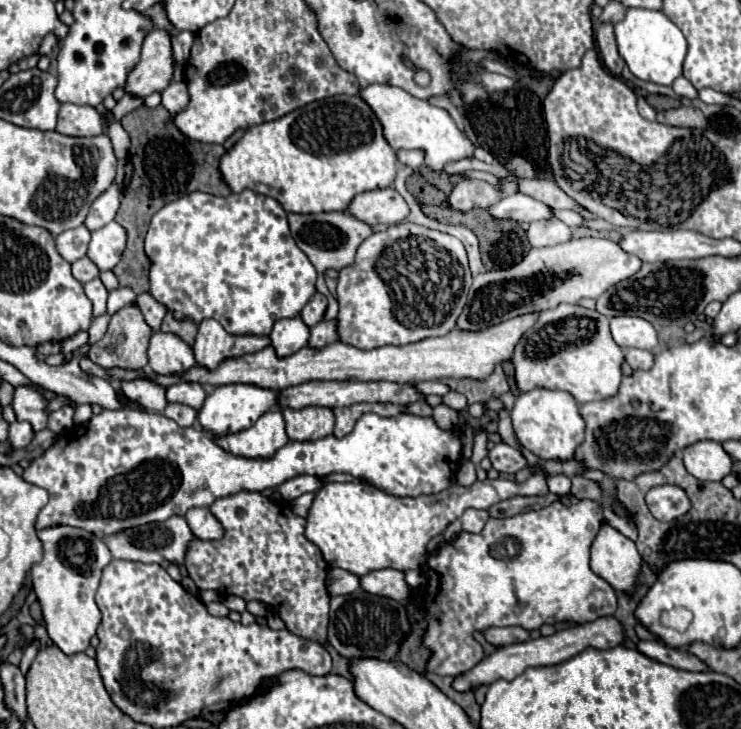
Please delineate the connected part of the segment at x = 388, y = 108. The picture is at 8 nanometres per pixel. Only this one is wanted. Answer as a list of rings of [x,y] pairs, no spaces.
[[[370,85],[362,89],[362,99],[372,107],[384,127],[388,143],[398,149],[420,149],[424,151],[424,165],[432,171],[444,171],[448,163],[474,157],[474,143],[458,129],[456,121],[446,109],[434,107],[428,101],[416,99],[400,87]]]

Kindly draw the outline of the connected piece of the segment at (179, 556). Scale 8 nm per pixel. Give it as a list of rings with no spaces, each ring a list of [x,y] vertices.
[[[170,517],[162,523],[148,523],[146,527],[132,527],[126,531],[118,531],[118,535],[110,535],[104,539],[106,547],[110,549],[114,559],[126,559],[126,561],[142,561],[142,563],[184,563],[184,553],[188,549],[188,543],[194,539],[188,523],[184,517]]]

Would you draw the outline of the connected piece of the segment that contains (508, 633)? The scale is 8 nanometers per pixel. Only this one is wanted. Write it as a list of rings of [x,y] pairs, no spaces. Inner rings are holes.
[[[488,627],[486,631],[482,631],[482,635],[492,645],[510,645],[530,639],[530,633],[522,627]]]

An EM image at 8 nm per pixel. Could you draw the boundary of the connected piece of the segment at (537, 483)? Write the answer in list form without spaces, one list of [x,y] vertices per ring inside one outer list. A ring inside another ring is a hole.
[[[568,459],[568,461],[544,461],[540,471],[536,471],[532,477],[528,477],[524,483],[518,481],[510,481],[510,479],[494,479],[494,481],[476,481],[472,487],[462,487],[462,485],[452,485],[448,489],[448,499],[446,493],[440,495],[420,495],[420,497],[394,497],[388,495],[372,485],[366,483],[328,483],[324,487],[320,487],[320,491],[314,497],[314,503],[308,511],[308,525],[306,525],[306,537],[318,545],[318,549],[324,555],[324,561],[330,567],[340,567],[346,569],[354,575],[366,575],[370,571],[378,571],[378,569],[400,569],[400,571],[408,571],[408,569],[420,569],[426,563],[426,545],[432,537],[440,535],[452,521],[460,519],[460,515],[464,513],[464,509],[490,509],[494,503],[500,503],[504,499],[522,495],[522,497],[530,497],[530,495],[546,495],[548,493],[548,485],[546,479],[550,475],[566,475],[566,477],[574,477],[574,475],[582,475],[586,471],[584,463],[578,459]]]

